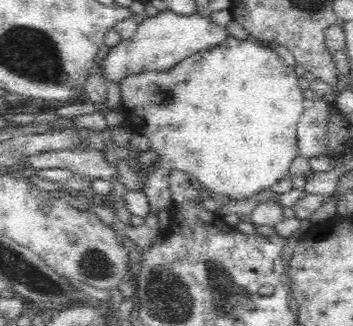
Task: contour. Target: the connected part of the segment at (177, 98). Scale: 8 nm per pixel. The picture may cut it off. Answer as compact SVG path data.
M228 36L218 46L204 52L191 54L170 70L134 74L134 76L124 78L119 86L122 105L118 111L123 115L124 124L127 125L131 133L146 135L150 142L149 148L158 153L159 156L159 167L155 168L153 173L148 174L147 179L143 181L142 191L148 199L152 213L158 212L164 215L170 206L169 176L172 171L186 172L190 178L196 178L206 194L214 192L214 194L222 194L228 199L232 198L232 200L242 200L268 190L268 188L271 189L273 184L282 180L284 176L290 175L288 169L292 160L297 157L297 124L308 103L302 96L302 89L298 87L299 83L294 66L283 63L280 56L265 43L258 42L253 38L238 40Z

